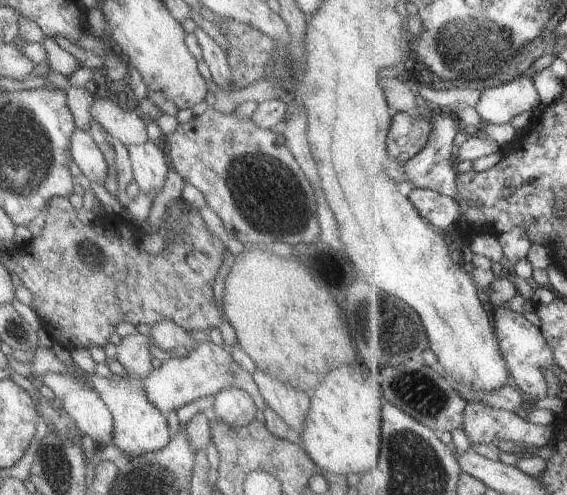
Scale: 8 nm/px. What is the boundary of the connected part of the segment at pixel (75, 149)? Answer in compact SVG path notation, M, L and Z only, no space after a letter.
M75 129L68 142L71 160L89 181L103 186L107 164L87 131Z

